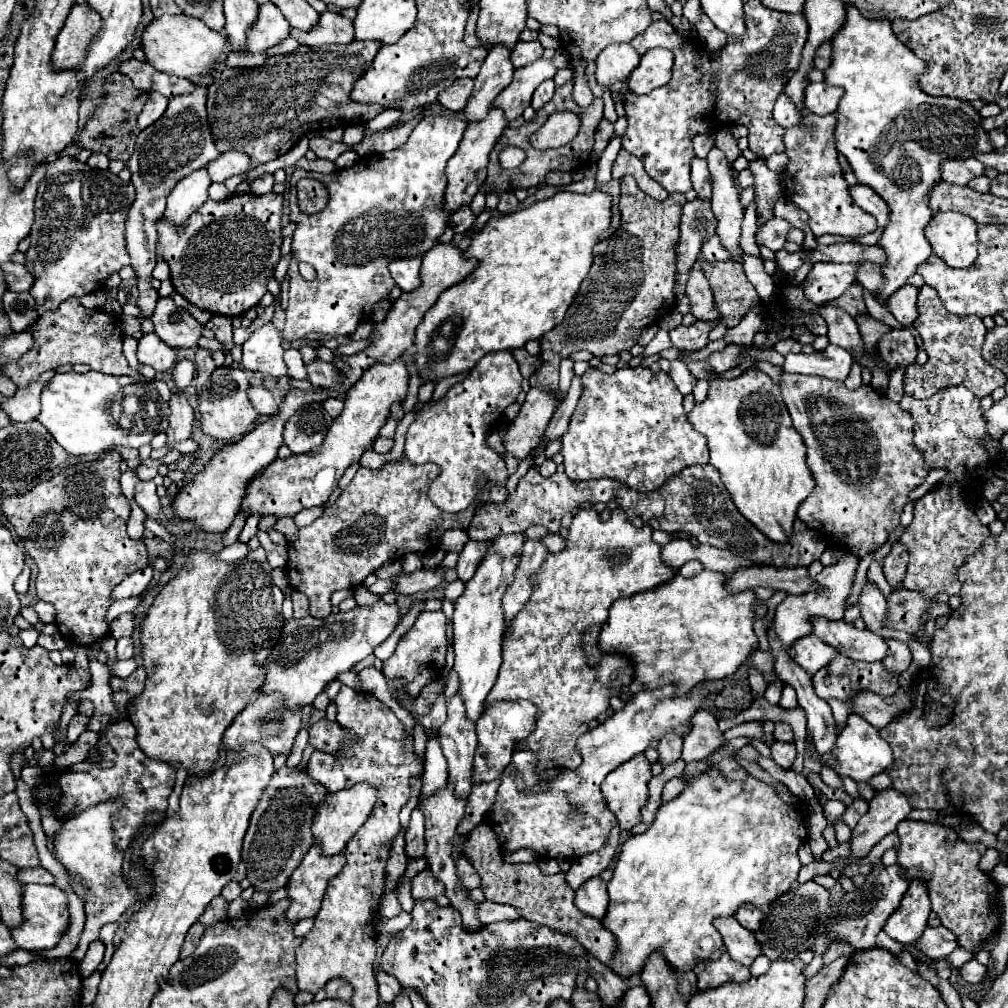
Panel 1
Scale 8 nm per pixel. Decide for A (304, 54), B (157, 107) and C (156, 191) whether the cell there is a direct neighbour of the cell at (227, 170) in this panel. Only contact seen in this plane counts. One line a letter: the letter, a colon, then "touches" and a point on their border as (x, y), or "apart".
A: touches (243, 154)
B: apart
C: touches (213, 159)

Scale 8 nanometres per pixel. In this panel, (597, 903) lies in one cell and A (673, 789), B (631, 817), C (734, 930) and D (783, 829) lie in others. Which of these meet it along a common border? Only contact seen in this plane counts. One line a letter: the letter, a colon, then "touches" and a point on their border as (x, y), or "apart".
A: apart
B: apart
C: apart
D: touches (608, 900)

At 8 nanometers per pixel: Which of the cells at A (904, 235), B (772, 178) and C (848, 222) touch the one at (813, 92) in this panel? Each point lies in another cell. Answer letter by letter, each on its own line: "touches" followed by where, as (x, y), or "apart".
A: touches (839, 86)
B: apart
C: touches (820, 114)

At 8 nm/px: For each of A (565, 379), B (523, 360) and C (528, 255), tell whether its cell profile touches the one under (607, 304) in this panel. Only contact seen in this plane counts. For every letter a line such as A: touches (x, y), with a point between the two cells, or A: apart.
A: touches (558, 370)
B: touches (538, 368)
C: touches (578, 290)

